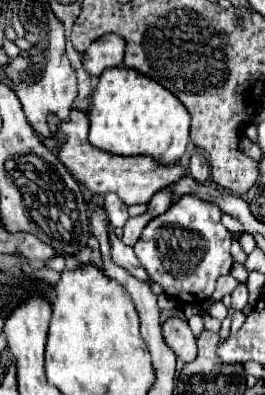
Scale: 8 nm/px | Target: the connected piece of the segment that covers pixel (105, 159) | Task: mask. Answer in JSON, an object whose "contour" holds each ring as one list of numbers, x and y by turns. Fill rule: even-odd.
{"contour":[[77,108,71,110,69,122,61,122,55,114,51,114,49,128,53,130,53,138,57,140,59,160,79,180,79,184,83,184,91,194,103,196,107,192,115,192,115,194,119,194,119,198,125,206,147,204,157,190,161,190,169,184,175,184,181,176,185,176,185,170,179,166,159,166,159,164,151,162,151,158,147,158,147,156,115,156,115,154,107,154,107,152,91,146,87,140,89,118,85,112,81,112]]}

